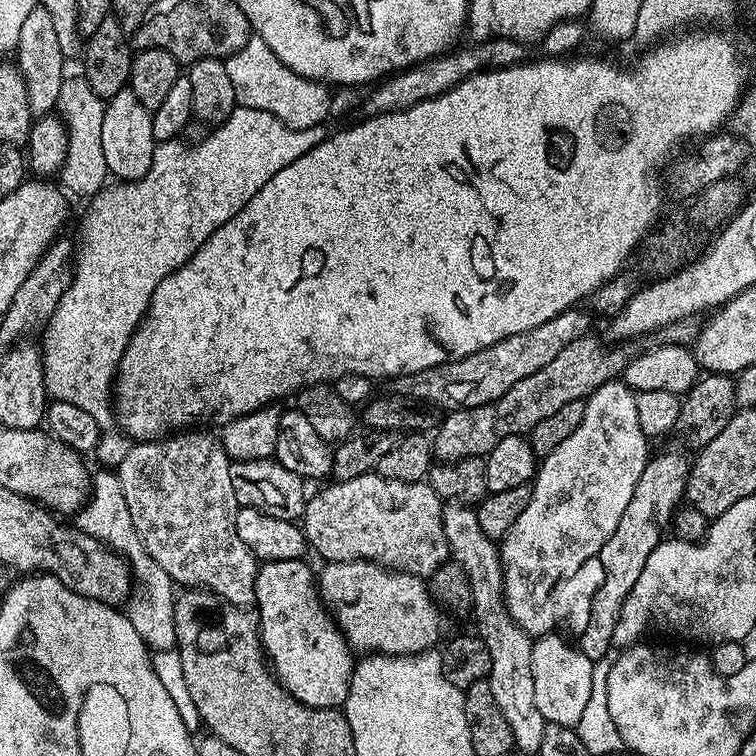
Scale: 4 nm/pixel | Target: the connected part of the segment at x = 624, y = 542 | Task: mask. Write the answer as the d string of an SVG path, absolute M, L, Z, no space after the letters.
M668 448L657 456L655 453L649 459L646 470L642 470L642 478L638 478L634 495L622 513L618 526L614 526L614 534L610 534L602 546L598 565L604 571L604 577L588 604L588 621L584 624L584 633L578 639L580 652L594 662L605 659L609 655L608 648L613 647L614 626L618 622L618 614L622 614L622 602L626 602L626 594L634 590L634 582L638 582L642 566L646 566L646 558L650 558L661 540L665 539L664 527L666 530L671 525L672 517L685 499L689 467L690 456L676 448Z

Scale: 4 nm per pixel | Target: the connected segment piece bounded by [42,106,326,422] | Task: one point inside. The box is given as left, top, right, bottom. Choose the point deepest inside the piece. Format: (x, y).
(134, 233)

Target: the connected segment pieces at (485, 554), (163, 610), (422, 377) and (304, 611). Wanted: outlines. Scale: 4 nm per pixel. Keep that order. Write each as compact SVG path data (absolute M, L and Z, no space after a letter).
M449 503L444 509L442 518L442 530L446 534L446 542L451 559L458 566L466 570L470 578L470 594L472 595L471 615L476 616L475 635L483 640L486 650L490 654L492 669L488 672L488 685L490 694L494 694L494 702L498 702L498 710L502 710L502 718L510 725L513 745L524 752L539 753L542 746L542 734L544 733L545 720L538 711L538 702L534 702L534 674L530 666L530 654L532 653L533 637L523 632L521 628L510 618L508 607L504 601L504 567L500 561L500 550L497 541L486 538L482 526L478 526L475 507L467 504Z
M100 472L93 475L90 482L89 497L74 518L77 529L85 535L97 540L111 551L123 556L136 583L134 597L126 604L126 615L134 630L144 644L153 651L170 649L176 644L176 631L173 622L173 606L175 604L174 581L166 574L162 566L141 546L137 528L126 507L122 495L121 480L117 473Z
M583 307L567 308L562 314L550 318L550 322L542 322L542 326L534 326L534 330L526 330L502 342L496 342L494 346L480 350L478 354L462 360L450 360L447 364L415 372L413 376L395 377L395 391L405 398L423 402L436 410L444 408L448 412L493 404L495 400L502 398L502 394L506 394L506 390L510 390L510 386L522 382L522 378L530 378L530 374L538 374L542 366L558 358L558 354L562 354L562 350L566 350L570 342L589 335L587 315L589 313Z
M303 559L299 560L269 560L261 563L256 569L256 599L254 601L254 612L258 617L258 631L260 633L260 645L264 648L265 657L276 677L280 681L282 687L288 692L288 695L294 697L300 704L305 704L310 708L334 708L339 709L346 702L348 697L348 684L352 680L352 670L354 667L354 653L348 646L347 640L341 635L339 628L336 623L329 616L326 611L319 595L318 595L318 584L314 579L314 572L304 565Z

